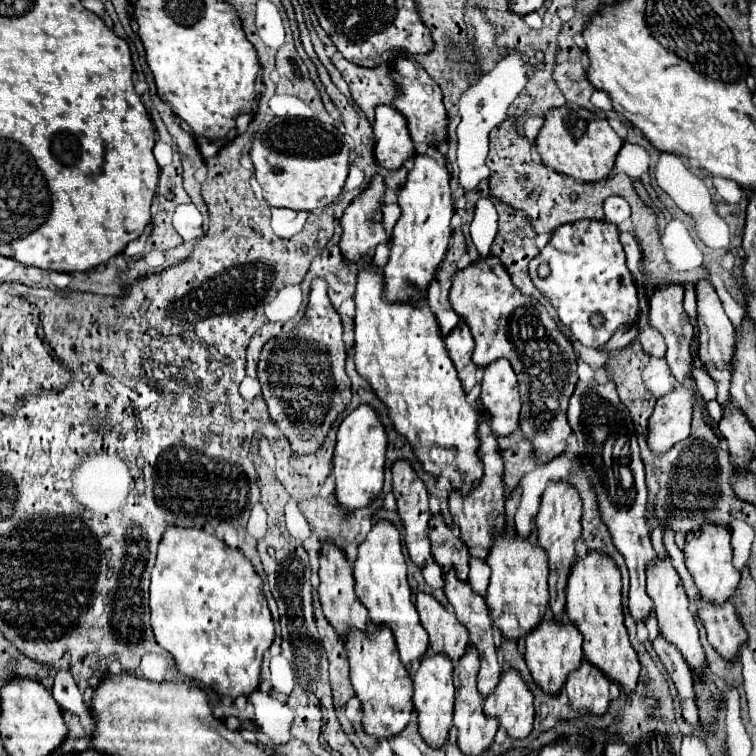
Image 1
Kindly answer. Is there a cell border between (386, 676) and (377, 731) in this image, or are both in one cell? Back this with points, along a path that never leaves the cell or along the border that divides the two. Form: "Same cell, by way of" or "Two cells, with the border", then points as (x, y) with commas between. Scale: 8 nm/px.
Same cell, by way of (386, 684), (382, 693)

